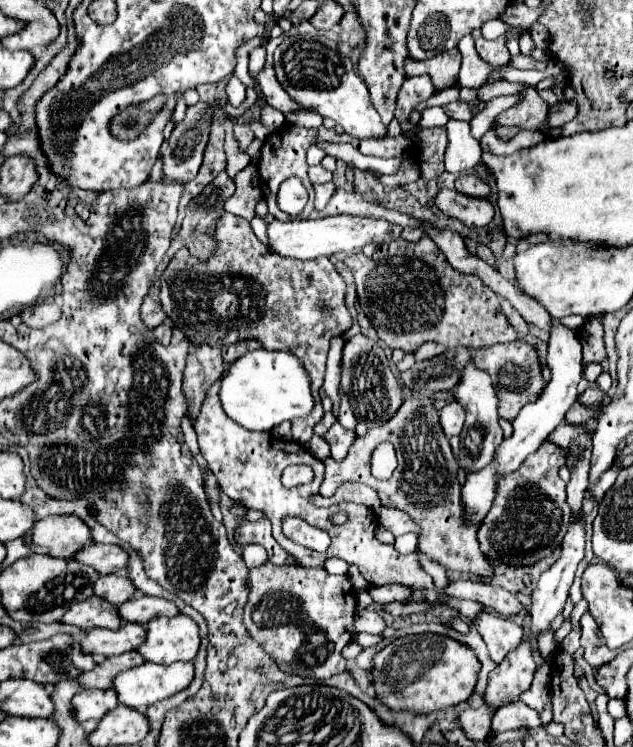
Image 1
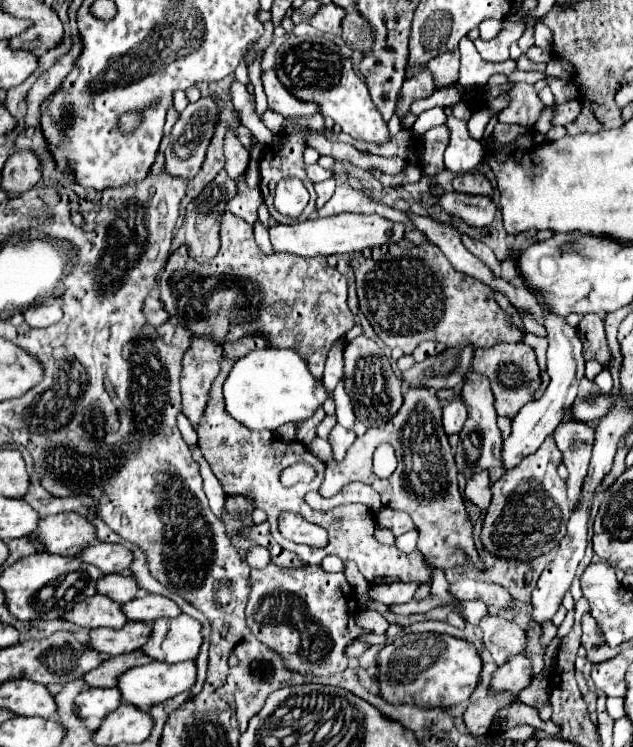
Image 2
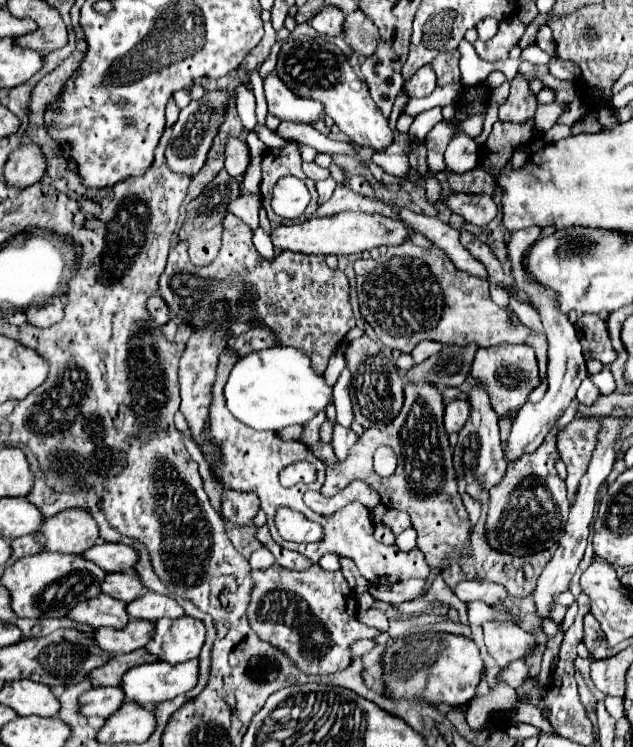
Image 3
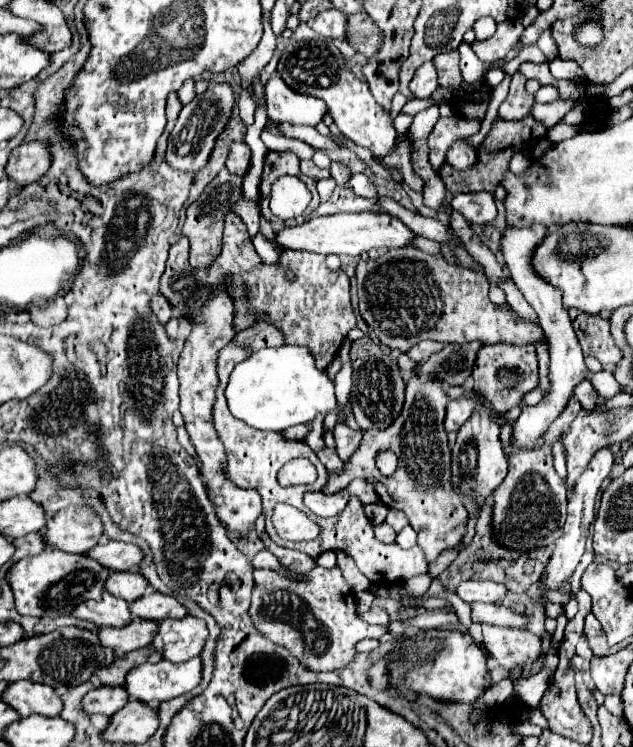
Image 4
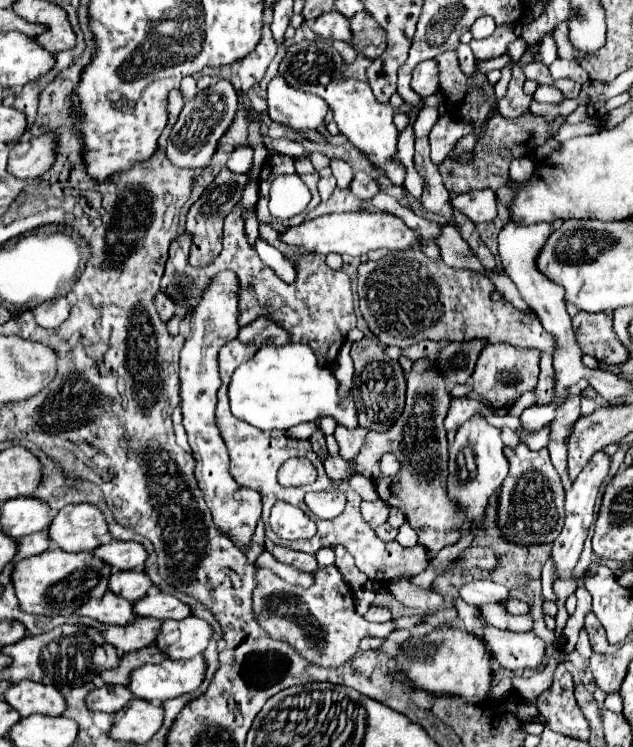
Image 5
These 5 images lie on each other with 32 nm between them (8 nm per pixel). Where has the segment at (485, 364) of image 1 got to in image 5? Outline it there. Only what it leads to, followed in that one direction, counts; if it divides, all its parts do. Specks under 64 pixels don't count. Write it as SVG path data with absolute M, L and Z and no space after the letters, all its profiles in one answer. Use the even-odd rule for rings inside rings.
M488 344L480 352L480 358L476 362L474 374L472 374L472 394L474 398L480 398L488 402L492 408L500 410L506 404L514 404L526 390L534 390L538 382L538 360L540 352L532 348L516 348L510 344Z

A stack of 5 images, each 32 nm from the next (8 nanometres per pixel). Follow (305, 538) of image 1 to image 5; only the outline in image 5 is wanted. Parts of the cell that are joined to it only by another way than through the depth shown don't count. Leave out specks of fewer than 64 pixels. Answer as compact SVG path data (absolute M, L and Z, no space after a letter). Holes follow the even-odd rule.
M284 502L272 508L270 526L284 540L308 540L316 534L316 524L310 520L310 516L304 514L300 508Z

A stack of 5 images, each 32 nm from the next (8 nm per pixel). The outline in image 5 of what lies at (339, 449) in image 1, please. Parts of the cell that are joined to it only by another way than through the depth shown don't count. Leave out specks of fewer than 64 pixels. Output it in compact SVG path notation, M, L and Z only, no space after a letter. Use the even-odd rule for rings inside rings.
M336 426L336 432L334 432L334 438L338 442L338 448L340 448L340 456L342 458L352 458L356 456L356 452L360 450L360 444L364 442L364 436L366 436L366 428L344 428L344 426Z

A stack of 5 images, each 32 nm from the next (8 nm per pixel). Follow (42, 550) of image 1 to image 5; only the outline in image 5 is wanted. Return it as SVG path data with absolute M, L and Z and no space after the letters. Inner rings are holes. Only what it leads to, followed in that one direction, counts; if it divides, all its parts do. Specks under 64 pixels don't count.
M94 504L62 508L48 526L50 540L64 552L90 552L106 534L102 512Z

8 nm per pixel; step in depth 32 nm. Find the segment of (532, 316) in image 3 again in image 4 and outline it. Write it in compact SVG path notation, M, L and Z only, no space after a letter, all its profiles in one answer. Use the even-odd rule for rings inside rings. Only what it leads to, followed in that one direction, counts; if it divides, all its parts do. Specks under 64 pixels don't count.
M500 282L498 286L506 292L506 298L508 298L510 308L512 308L512 310L522 318L522 320L526 320L526 322L532 322L532 324L540 326L540 322L538 322L538 314L530 308L530 304L524 300L524 296L520 294L520 290L516 288L516 284L514 284L514 282Z

